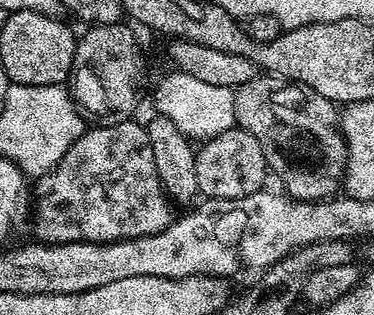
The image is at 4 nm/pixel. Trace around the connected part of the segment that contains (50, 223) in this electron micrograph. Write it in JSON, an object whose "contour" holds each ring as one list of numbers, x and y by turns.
{"contour":[[110,121,105,125,83,130,82,135,64,153,62,160,46,175,37,180,38,188,32,191,35,240,43,244,58,243,116,243,119,239,139,239,160,233,171,223,171,200,162,188,152,161,152,145,148,145,145,126,134,121]]}

